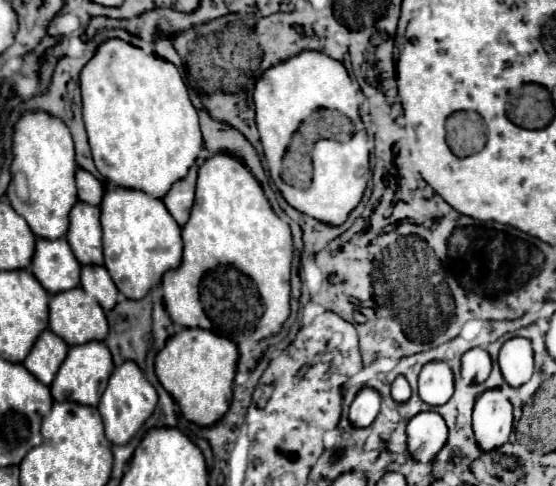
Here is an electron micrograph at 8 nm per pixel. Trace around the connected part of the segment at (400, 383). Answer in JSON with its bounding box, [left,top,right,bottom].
[391,375,411,403]

